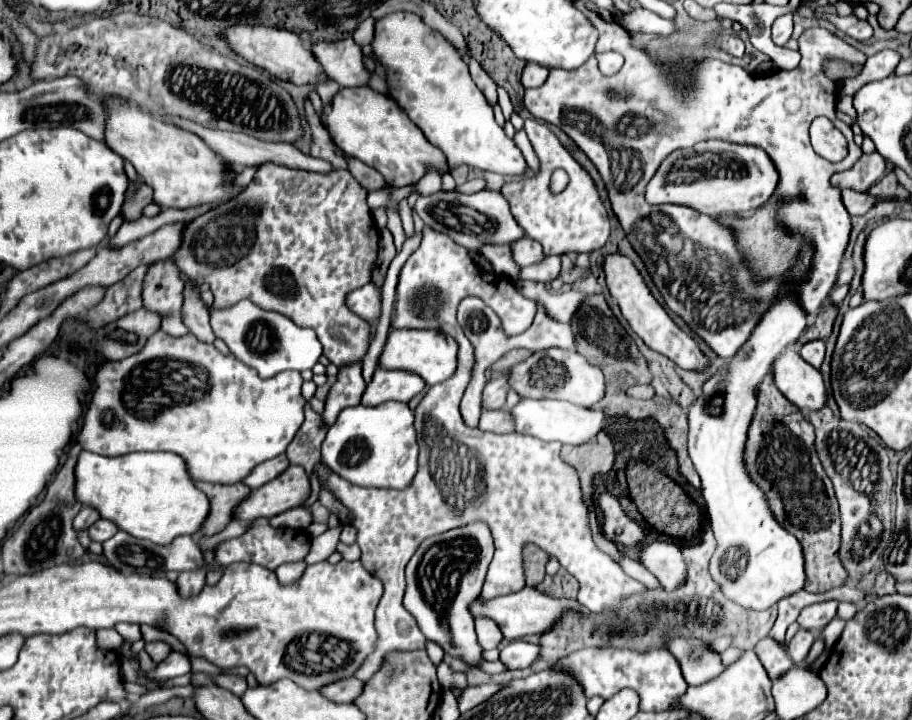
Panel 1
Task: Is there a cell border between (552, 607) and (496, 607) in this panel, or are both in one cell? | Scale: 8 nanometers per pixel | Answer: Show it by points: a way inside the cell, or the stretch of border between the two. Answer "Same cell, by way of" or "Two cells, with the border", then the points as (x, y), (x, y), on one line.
Same cell, by way of (525, 612)

